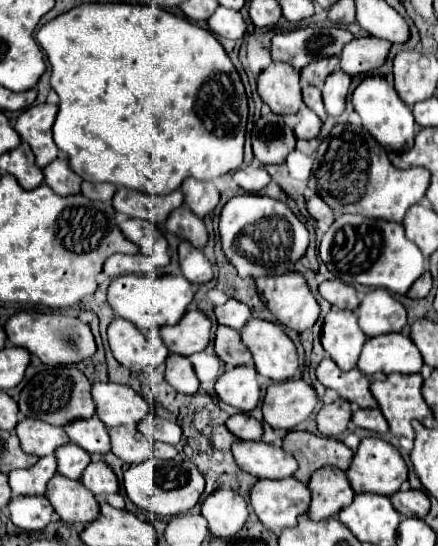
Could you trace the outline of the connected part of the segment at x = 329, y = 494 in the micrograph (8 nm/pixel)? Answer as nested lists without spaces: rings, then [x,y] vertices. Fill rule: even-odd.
[[[325,466],[317,470],[307,486],[311,490],[307,516],[315,522],[335,516],[341,508],[351,504],[355,496],[345,472],[335,466]]]

